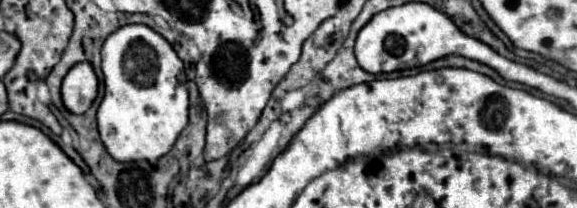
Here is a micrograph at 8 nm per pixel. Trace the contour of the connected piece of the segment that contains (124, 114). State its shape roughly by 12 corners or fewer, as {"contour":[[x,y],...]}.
{"contour":[[162,34],[106,38],[98,132],[154,162],[188,124],[184,62]]}

